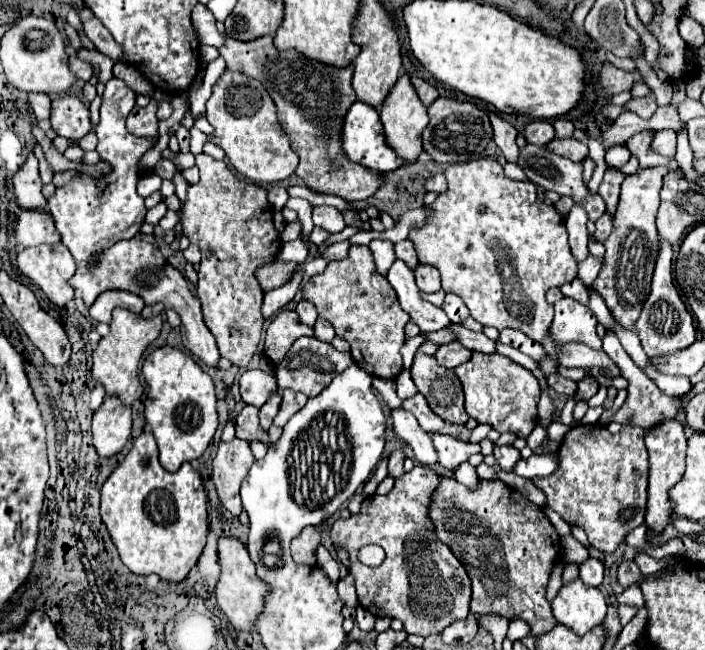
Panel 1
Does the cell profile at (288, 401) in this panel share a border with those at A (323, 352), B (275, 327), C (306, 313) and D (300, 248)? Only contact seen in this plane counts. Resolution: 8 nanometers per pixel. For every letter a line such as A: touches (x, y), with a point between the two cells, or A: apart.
A: touches (295, 391)
B: apart
C: apart
D: apart

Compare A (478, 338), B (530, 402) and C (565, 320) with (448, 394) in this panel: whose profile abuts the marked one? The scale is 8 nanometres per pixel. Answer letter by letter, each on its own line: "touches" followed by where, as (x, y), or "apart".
A: apart
B: touches (463, 392)
C: apart

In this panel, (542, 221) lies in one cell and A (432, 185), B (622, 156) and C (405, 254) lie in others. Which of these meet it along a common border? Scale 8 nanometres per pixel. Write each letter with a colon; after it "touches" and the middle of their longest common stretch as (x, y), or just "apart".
A: touches (446, 183)
B: apart
C: touches (415, 249)

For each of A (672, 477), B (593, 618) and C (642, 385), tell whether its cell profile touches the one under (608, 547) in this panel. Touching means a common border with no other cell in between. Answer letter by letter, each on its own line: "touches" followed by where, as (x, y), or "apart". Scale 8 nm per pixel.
A: touches (647, 478)
B: apart
C: touches (635, 425)

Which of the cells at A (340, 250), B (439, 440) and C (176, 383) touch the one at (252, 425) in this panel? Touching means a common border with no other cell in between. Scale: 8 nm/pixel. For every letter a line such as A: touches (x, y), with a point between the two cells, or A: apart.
A: apart
B: apart
C: apart

